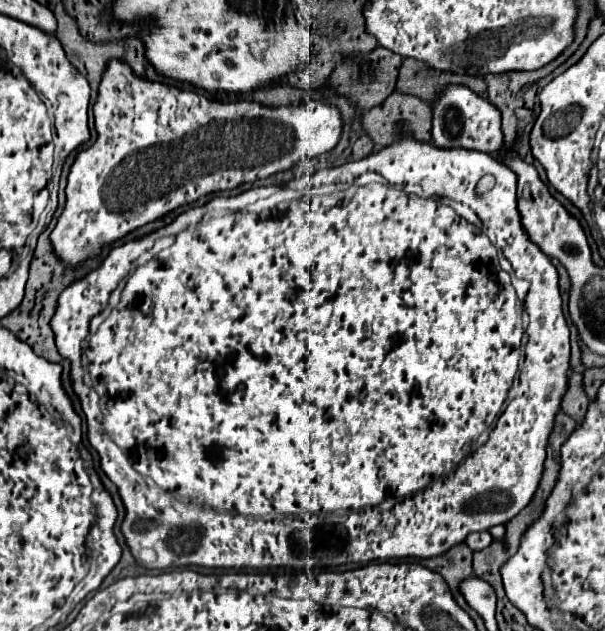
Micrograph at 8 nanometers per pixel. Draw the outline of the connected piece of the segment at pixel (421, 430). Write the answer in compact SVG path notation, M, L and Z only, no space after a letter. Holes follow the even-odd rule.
M405 137L405 139L401 139L401 141L397 141L397 143L393 143L393 145L389 145L389 147L385 147L385 149L381 149L381 151L377 151L377 153L371 153L371 155L369 155L369 157L365 157L365 159L361 159L361 161L357 161L357 163L347 163L347 165L341 165L341 167L331 167L331 168L327 168L327 169L320 169L320 170L317 170L317 171L316 171L316 172L315 172L315 175L308 175L308 174L306 174L306 175L303 175L303 176L301 176L301 177L299 177L299 178L297 178L297 179L294 179L294 180L292 180L292 181L290 181L290 182L289 182L289 183L287 183L287 184L285 184L285 185L272 185L272 186L267 186L267 187L257 187L257 188L252 188L252 189L250 189L250 190L247 190L247 193L241 193L241 195L237 195L237 197L217 197L217 199L213 199L213 201L211 201L211 203L207 203L207 205L203 205L203 207L192 207L192 208L190 208L190 209L189 209L189 211L186 211L186 212L184 212L184 213L182 213L182 214L180 214L180 215L179 215L179 216L178 216L178 217L177 217L177 218L176 218L176 219L175 219L175 220L174 220L174 221L173 221L173 222L172 222L172 223L170 223L170 224L169 224L169 227L163 227L163 228L161 228L161 229L159 229L159 230L157 230L157 231L155 231L155 233L157 233L157 235L155 235L155 233L151 233L151 235L147 235L147 237L143 237L143 239L141 239L141 241L139 241L139 239L137 239L137 241L129 241L129 243L125 243L125 245L117 245L117 247L113 247L113 249L111 249L111 251L109 251L109 255L107 255L107 259L105 259L105 261L103 261L103 263L101 263L101 267L99 267L99 269L95 269L95 271L91 271L91 273L89 273L89 275L87 275L87 277L83 277L83 279L81 279L81 281L75 281L75 283L73 283L73 285L69 285L69 287L67 287L67 289L65 289L65 291L63 291L63 293L61 293L61 297L59 297L59 307L57 307L57 311L55 311L55 315L53 315L53 321L51 321L51 327L53 327L53 331L57 331L57 333L55 333L55 337L57 337L57 349L59 349L59 353L61 353L61 355L63 355L63 357L67 357L67 359L69 359L69 361L71 361L71 371L70 371L70 376L71 376L71 380L72 380L72 387L73 387L73 389L74 389L74 391L75 391L75 393L76 393L76 394L77 394L77 395L79 395L79 399L81 399L81 407L83 407L83 413L85 413L85 415L87 415L87 427L89 427L89 443L91 443L91 445L93 445L93 447L95 447L95 451L97 451L97 453L99 453L99 457L101 457L101 467L103 467L103 471L105 471L105 473L107 473L107 477L109 477L109 479L111 479L111 481L113 481L113 483L115 483L115 485L117 485L117 489L119 489L119 495L121 495L121 499L123 499L123 501L125 501L125 503L123 503L123 505L125 505L125 509L127 509L127 515L125 515L125 521L123 521L123 527L121 527L121 529L123 529L123 535L125 535L125 541L127 541L127 545L129 545L129 547L131 547L131 553L133 553L133 557L135 557L135 559L137 559L137 563L139 563L139 565L141 565L141 567L145 567L145 569L173 569L173 567L187 567L187 565L199 565L199 567L211 567L211 569L229 569L229 567L253 567L253 569L263 569L263 567L267 567L267 569L269 569L269 567L285 567L285 569L323 569L323 567L335 567L335 565L343 565L343 563L361 563L361 565L365 565L365 563L373 563L373 561L387 561L387 557L395 557L395 559L405 559L405 557L407 557L407 555L409 555L409 557L417 557L417 559L427 559L427 557L435 557L435 555L441 555L441 553L445 553L445 551L449 551L449 549L451 549L451 547L453 547L453 545L457 545L457 543L463 543L463 541L465 541L465 537L467 537L467 535L469 535L469 533L473 533L473 531L487 531L487 529L489 529L489 527L493 527L493 525L503 525L503 523L505 523L505 521L509 521L509 519L511 519L511 517L515 517L515 515L517 515L517 513L519 513L519 511L521 511L521 509L523 509L523 507L527 507L527 503L529 503L529 501L531 501L531 497L533 497L533 493L535 493L535 489L537 489L537 485L539 485L539 479L541 479L541 471L543 471L543 461L545 461L545 445L547 445L547 437L549 437L549 433L551 433L551 427L553 427L553 417L555 417L555 413L557 413L557 411L559 411L559 399L561 399L561 395L563 395L563 393L565 393L565 389L567 389L567 369L569 369L569 351L571 351L571 347L569 347L569 327L567 327L567 321L565 321L565 315L563 315L563 307L561 307L561 293L559 293L559 283L557 283L557 269L555 269L555 267L553 267L553 263L551 263L551 261L549 261L549 257L547 257L547 255L545 255L545 253L543 253L543 251L541 251L541 249L537 249L537 245L533 245L533 243L531 243L531 241L529 241L529 237L527 237L527 233L523 233L523 227L521 227L521 225L519 225L519 219L521 219L521 217L519 217L519 211L517 211L517 197L515 197L515 189L517 189L517 175L515 175L515 173L513 173L513 171L511 171L511 169L509 169L509 167L505 167L505 165L499 165L499 163L497 163L497 161L495 161L495 159L493 159L493 157L491 157L491 155L487 155L487 153L479 153L479 151L463 151L463 149L461 149L461 151L459 151L459 149L439 149L439 147L435 147L435 145L433 145L433 143L419 143L419 141L415 141L415 139L411 139L411 137ZM487 173L491 173L491 175L495 175L495 179L497 179L497 185L495 185L495 187L493 187L493 189L491 189L491 191L489 191L489 193L485 193L485 195L483 195L483 197L475 197L475 185L477 185L477 181L479 181L479 179L481 179L481 177L483 177L483 175L487 175ZM448 197L449 197L449 199L450 199L450 200L451 200L451 201L452 201L452 206L455 206L455 204L456 204L456 206L457 206L457 205L458 205L458 204L459 204L459 203L460 203L460 210L456 210L456 212L457 212L457 213L455 213L455 211L453 211L453 209L451 209L451 207L449 207L449 205L443 205L443 203L441 203L441 201L440 201L440 200L441 200L441 199L442 199L442 198L448 198ZM515 291L525 291L525 294L526 294L526 295L525 295L525 297L524 297L524 298L523 298L523 299L522 299L522 300L521 300L521 301L522 301L522 302L525 302L525 303L524 303L524 307L525 307L525 309L527 309L527 313L529 313L529 325L527 325L527 345L525 345L525 363L523 363L523 369L521 369L521 373L519 373L519 381L521 381L521 383L519 383L519 385L521 385L521 391L519 391L519 395L517 395L517 397L515 397L515 399L513 399L513 401L511 401L511 403L509 403L509 405L507 405L507 407L505 407L505 411L503 411L503 413L501 413L501 415L499 415L499 411L501 411L501 405L503 405L503 401L505 401L505 395L507 395L507 391L509 391L509 387L511 387L511 383L513 383L513 377L515 377L515 373L517 373L517 367L519 367L519 357L521 357L521 337L523 337L523 325L521 325L521 301L519 301L519 299L517 299L517 295L515 295ZM89 334L90 334L90 336L91 336L91 335L93 335L93 334L95 334L95 335L93 335L93 337L91 337L91 339L89 339L89 349L87 349L87 359L89 359L89 367L87 367L87 369L89 369L89 373L91 373L91 381L93 381L93 387L95 387L95 391L97 391L97 393L99 393L99 395L97 395L97 393L95 393L95 391L93 391L93 389L91 389L91 387L89 387L89 385L85 385L85 383L83 383L83 375L84 375L84 374L85 374L85 370L84 370L84 369L83 369L83 367L82 367L82 363L81 363L81 360L82 360L82 357L83 357L83 341L85 341L85 337L87 337L87 335L89 335ZM497 415L499 415L499 421L497 421L497 425L495 425L495 427L493 427L493 431L491 431L491 435L489 435L489 441L487 441L487 443L485 443L485 445L483 445L483 447L479 447L479 449L475 449L475 451L471 451L471 445L473 445L473 441L477 441L477 439L479 439L479 435L481 435L481 433L483 433L483 431L487 431L487 429L489 429L489 427L491 427L491 425L493 425L493 421L495 421L495 419L497 419ZM389 485L393 485L393 495L369 495L369 493L379 493L379 491L381 491L381 489L383 489L383 487L389 487ZM383 501L391 501L391 503L393 503L393 505L391 505L391 507L389 507L389 509L383 509L383 507L381 507L381 505L383 505Z

